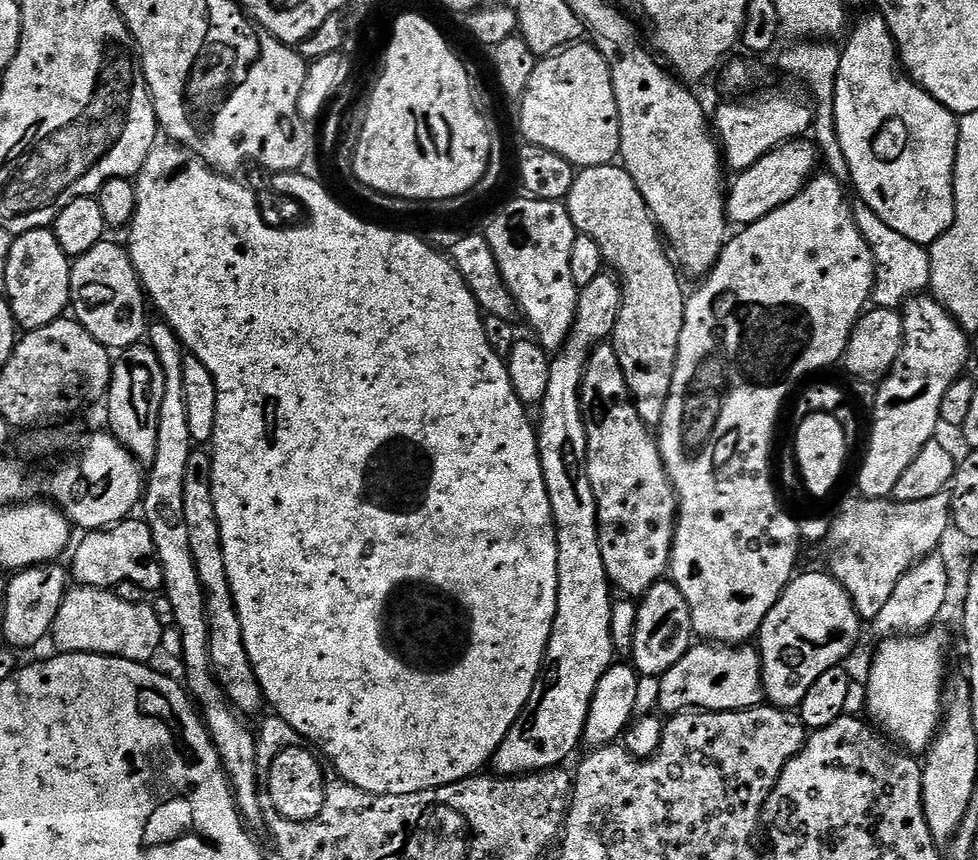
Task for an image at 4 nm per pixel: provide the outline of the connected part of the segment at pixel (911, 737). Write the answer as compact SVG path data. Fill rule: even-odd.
M928 630L923 634L881 639L879 641L881 644L877 646L876 653L872 656L868 676L866 675L866 712L872 715L871 723L883 729L901 749L912 754L923 754L928 751L928 746L932 743L932 737L936 735L942 719L942 697L945 695L944 636L936 631Z

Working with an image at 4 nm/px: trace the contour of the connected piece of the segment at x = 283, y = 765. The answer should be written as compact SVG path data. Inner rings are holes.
M305 739L296 746L292 744L290 748L272 750L268 770L260 775L260 783L263 785L260 789L262 810L265 814L278 812L296 822L316 818L324 812L322 794L332 792L334 784L339 781L336 769L330 766L329 761L319 751L313 750Z

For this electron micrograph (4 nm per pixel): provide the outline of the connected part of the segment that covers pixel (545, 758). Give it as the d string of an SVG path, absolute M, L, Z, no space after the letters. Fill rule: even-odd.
M601 274L598 278L594 278L594 282L590 282L590 286L580 289L580 300L576 304L572 329L568 332L568 337L564 340L564 345L560 348L557 356L551 357L552 365L550 366L550 386L546 386L546 398L538 406L540 412L540 424L538 420L538 439L540 441L540 461L542 462L542 470L544 471L544 481L548 487L548 497L552 503L552 518L556 525L556 537L558 538L558 610L556 611L556 621L552 627L552 637L548 643L547 663L550 667L546 672L546 680L548 676L548 685L539 693L538 699L535 701L534 707L531 709L530 715L519 726L512 729L512 733L506 737L504 744L500 747L499 752L492 757L490 768L497 776L526 776L530 772L547 772L550 768L561 767L565 762L564 759L575 750L581 747L584 739L584 730L588 727L588 715L592 709L592 701L596 698L596 691L600 688L602 678L607 674L609 668L612 667L617 659L618 653L614 642L612 641L612 613L614 605L612 605L612 596L614 597L614 589L611 580L606 574L606 562L602 560L602 550L600 549L600 519L596 513L596 495L592 489L592 483L588 477L588 431L584 425L584 411L580 409L580 383L584 381L584 372L588 369L588 360L591 358L594 349L605 343L611 337L612 331L616 329L616 323L620 317L620 306L622 301L622 284L615 275Z

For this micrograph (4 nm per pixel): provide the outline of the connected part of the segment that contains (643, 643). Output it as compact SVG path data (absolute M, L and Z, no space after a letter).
M668 578L650 586L650 590L644 593L639 604L640 608L635 609L636 629L632 639L630 663L641 677L659 678L666 674L666 670L670 670L670 666L674 666L674 662L680 661L682 654L692 649L692 611L680 587Z

